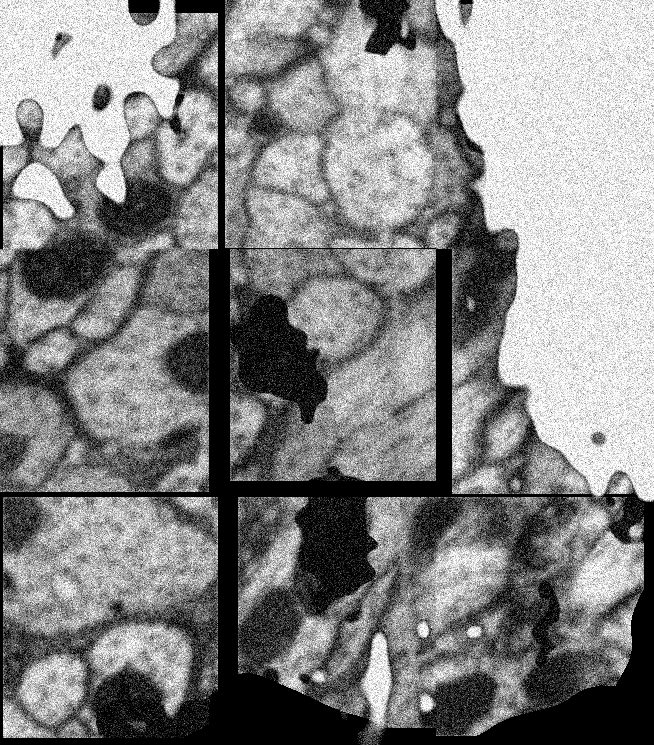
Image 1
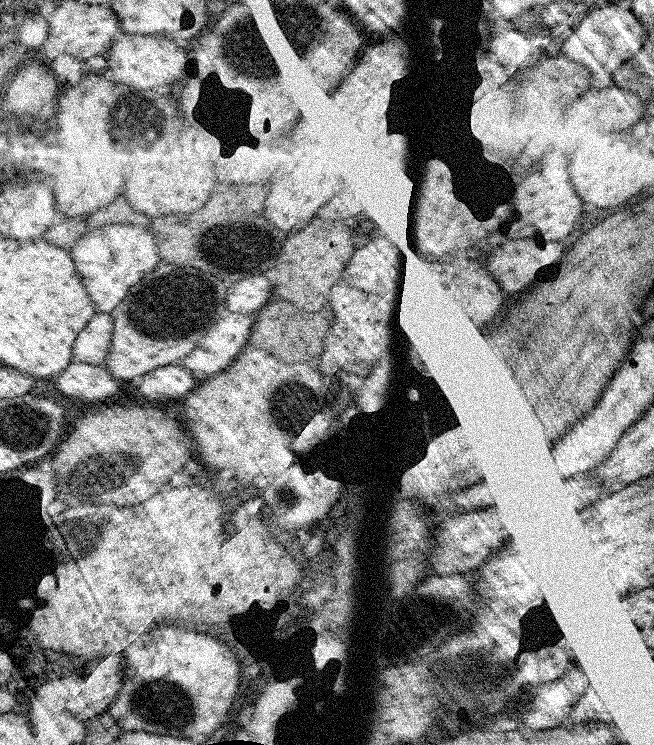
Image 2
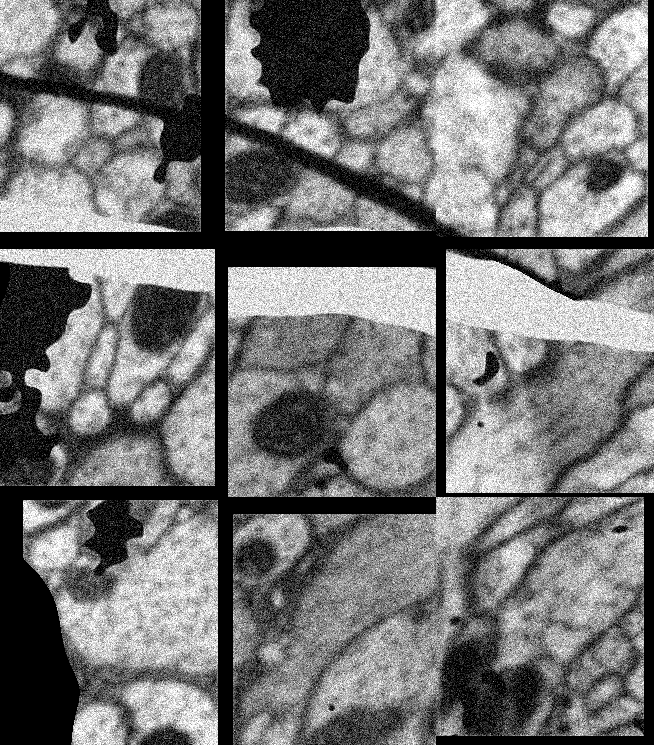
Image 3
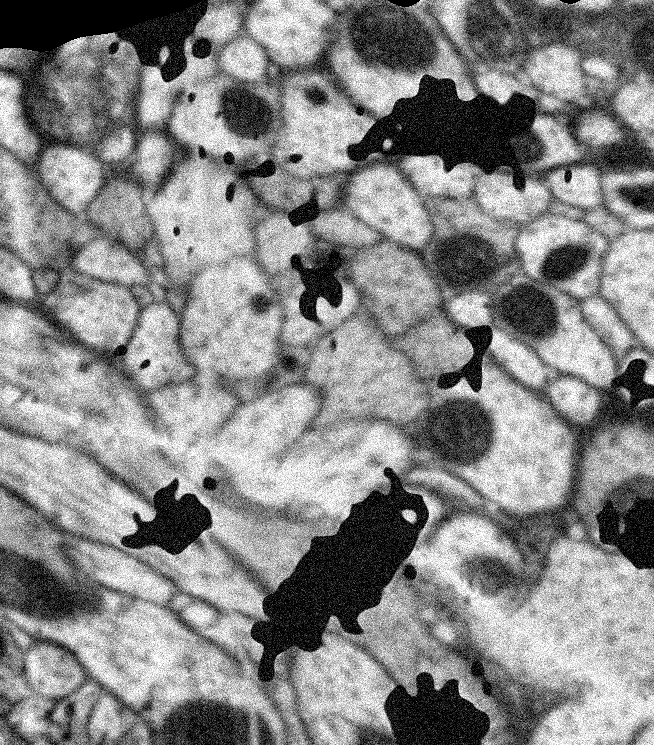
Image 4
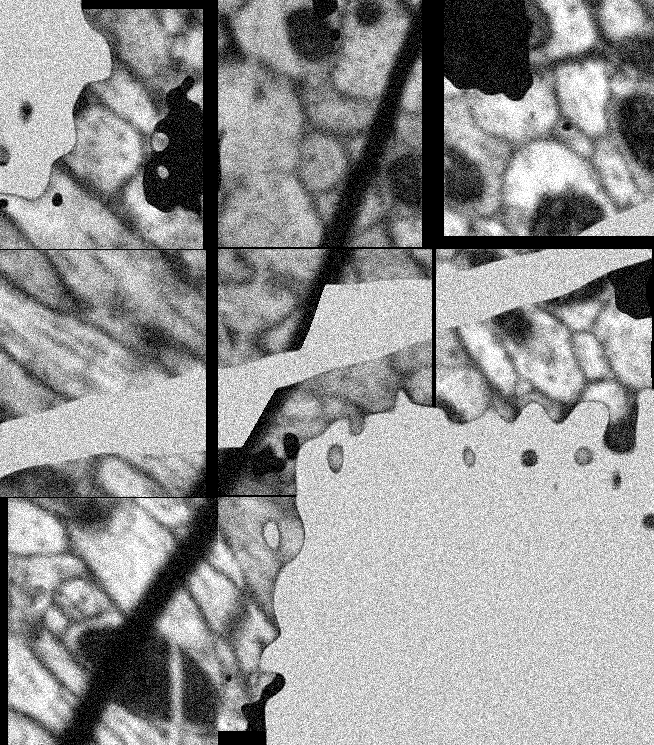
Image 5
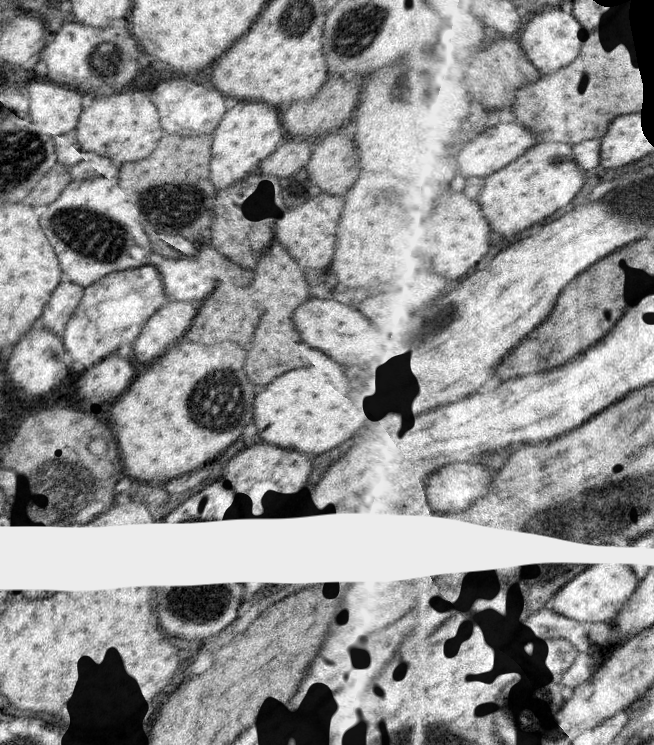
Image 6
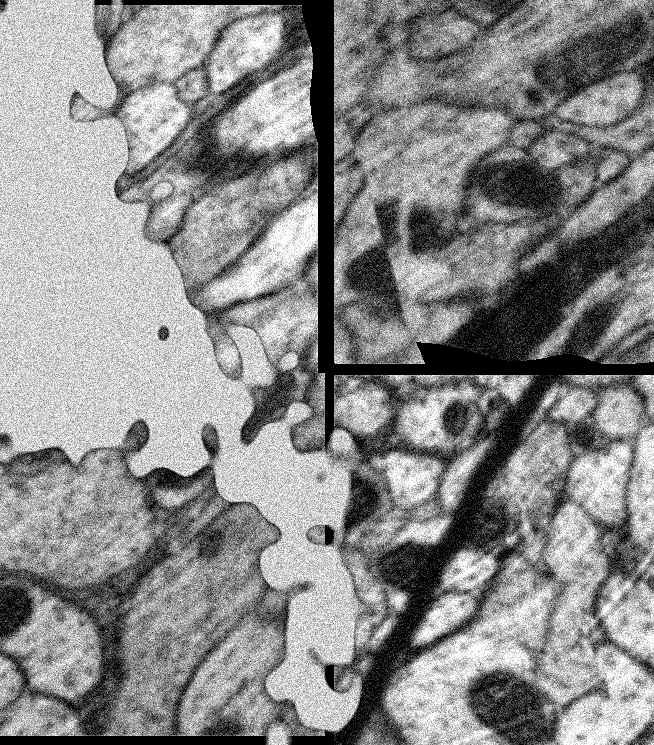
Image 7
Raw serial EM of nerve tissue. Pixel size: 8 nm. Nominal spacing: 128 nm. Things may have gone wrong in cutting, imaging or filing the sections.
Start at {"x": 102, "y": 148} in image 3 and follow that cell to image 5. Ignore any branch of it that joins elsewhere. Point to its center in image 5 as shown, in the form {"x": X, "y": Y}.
{"x": 615, "y": 177}

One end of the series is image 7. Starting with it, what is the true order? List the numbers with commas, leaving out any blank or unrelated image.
7, 6, 5, 4, 3, 2, 1

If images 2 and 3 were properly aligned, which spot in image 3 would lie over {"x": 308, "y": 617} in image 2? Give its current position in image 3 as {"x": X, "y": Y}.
{"x": 283, "y": 676}

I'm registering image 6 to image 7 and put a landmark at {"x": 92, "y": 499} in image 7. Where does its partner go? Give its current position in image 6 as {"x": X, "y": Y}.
{"x": 99, "y": 630}

